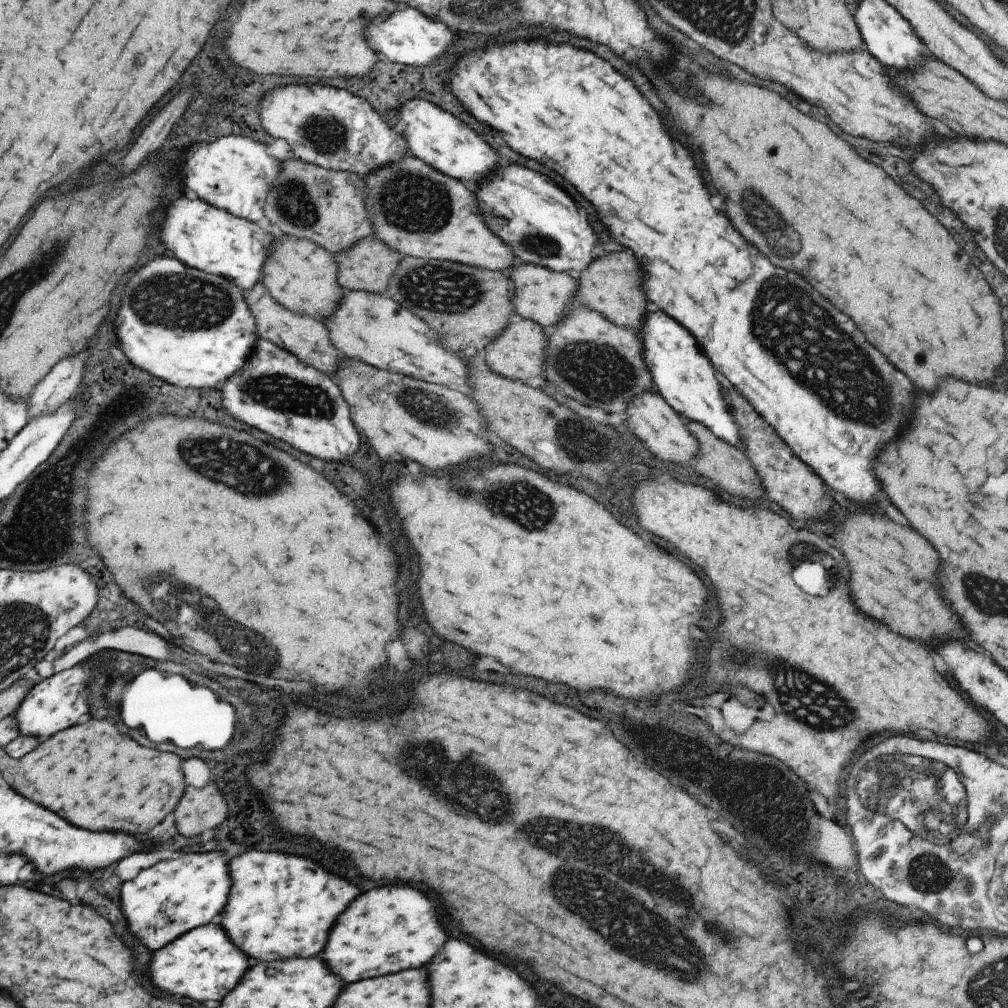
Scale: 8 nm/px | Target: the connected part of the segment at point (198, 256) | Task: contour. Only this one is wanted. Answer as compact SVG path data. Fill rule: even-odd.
M179 198L167 208L161 240L181 264L221 276L241 292L249 291L260 281L263 264L274 244L273 236L256 223L232 216L204 201L187 198Z

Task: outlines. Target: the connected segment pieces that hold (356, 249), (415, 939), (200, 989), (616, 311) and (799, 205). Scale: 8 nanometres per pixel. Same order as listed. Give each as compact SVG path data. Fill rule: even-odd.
M370 237L356 241L347 251L331 255L337 264L337 283L345 291L364 291L382 295L403 255Z
M383 886L375 890L363 892L357 900L353 900L341 916L337 916L329 940L321 950L319 958L345 982L355 982L363 978L383 976L385 972L399 972L403 968L417 968L425 964L437 950L447 942L447 932L443 924L437 924L437 908L435 902L429 900L423 892L411 886Z
M209 922L191 928L189 932L171 940L163 948L151 952L149 960L151 960L151 966L149 966L151 982L159 990L165 990L169 994L187 996L199 1002L221 1000L235 984L239 983L239 980L242 980L244 972L247 973L254 963L231 944L218 922L217 924Z
M600 252L581 273L574 275L579 289L574 297L575 304L597 312L614 326L639 332L644 324L647 311L645 296L641 290L641 268L635 262L633 254L627 252Z
M675 70L667 76L667 86L661 90L659 98L665 102L669 108L669 114L673 120L681 126L681 130L693 140L695 146L701 148L703 162L707 172L711 174L711 184L715 188L721 188L725 192L725 210L727 218L735 226L735 230L749 240L765 258L771 260L771 264L781 266L785 270L793 270L801 274L823 298L827 298L839 312L847 314L859 330L863 330L867 342L875 346L895 368L899 368L919 390L933 392L937 388L937 382L943 376L953 376L963 382L987 382L993 378L995 370L1003 362L1003 326L1001 326L1001 316L999 316L999 302L993 296L991 288L983 280L983 274L971 264L969 256L955 244L955 240L947 234L947 230L911 196L907 196L889 176L885 176L883 170L875 168L867 160L859 158L843 140L839 140L825 124L815 122L813 118L797 112L793 106L789 106L783 98L779 98L775 92L757 88L751 84L739 84L733 80L723 80L721 76L715 74L693 74L689 76L691 82L695 82L695 88L701 90L701 94L707 98L707 104L697 104L689 98L683 100L683 94L677 92L679 88L687 86L687 74L683 70ZM797 238L797 250L791 252L793 256L779 256L779 242L793 242Z

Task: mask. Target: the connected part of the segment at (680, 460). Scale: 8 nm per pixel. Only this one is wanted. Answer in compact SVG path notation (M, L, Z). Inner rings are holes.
M649 390L634 397L626 407L627 428L647 446L651 454L661 460L669 460L675 464L685 464L691 461L698 452L695 438L689 433L686 420L675 413L663 398L653 390Z

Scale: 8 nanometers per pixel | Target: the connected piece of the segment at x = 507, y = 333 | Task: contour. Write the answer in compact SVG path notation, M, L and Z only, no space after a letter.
M514 317L506 328L484 350L487 367L504 378L524 381L542 375L548 336L534 321Z

